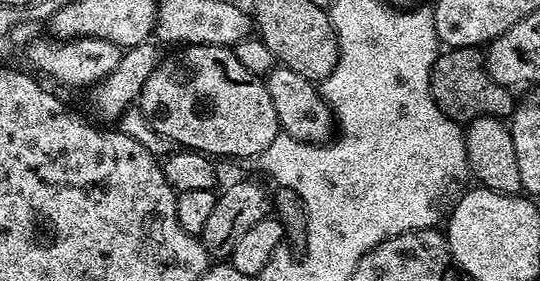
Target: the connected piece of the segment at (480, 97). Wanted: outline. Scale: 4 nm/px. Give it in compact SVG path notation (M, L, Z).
M454 46L438 53L429 73L429 91L435 104L458 124L468 124L474 118L508 119L515 109L515 98L504 86L495 84L485 67L485 56L472 46Z

